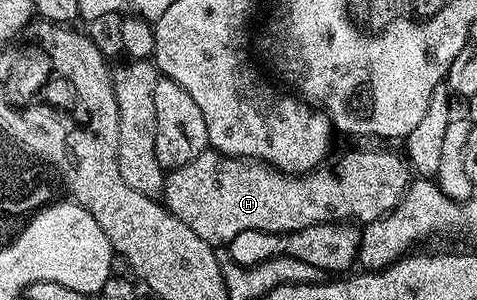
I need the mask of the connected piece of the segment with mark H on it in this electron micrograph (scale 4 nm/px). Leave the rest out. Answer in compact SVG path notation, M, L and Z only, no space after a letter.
M208 149L193 157L189 165L173 167L166 172L161 199L167 210L185 221L201 241L212 245L228 245L245 229L282 233L322 223L354 221L366 225L390 213L401 201L408 183L412 182L413 171L408 160L400 152L399 155L395 151L347 151L332 167L317 167L306 175L284 175L258 159L236 159L234 155L220 155L218 151Z

